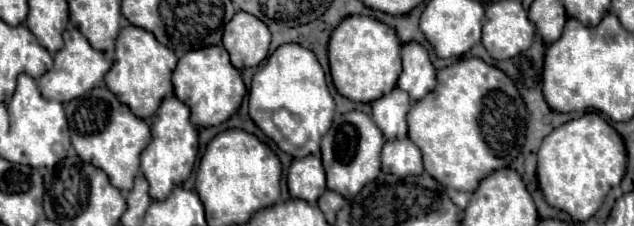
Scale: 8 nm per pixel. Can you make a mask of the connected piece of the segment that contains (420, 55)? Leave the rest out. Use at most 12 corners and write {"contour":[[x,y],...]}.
{"contour":[[418,42],[402,44],[398,88],[416,102],[436,86],[436,68]]}

